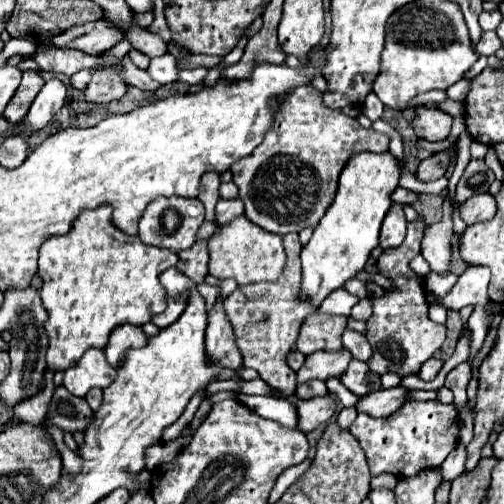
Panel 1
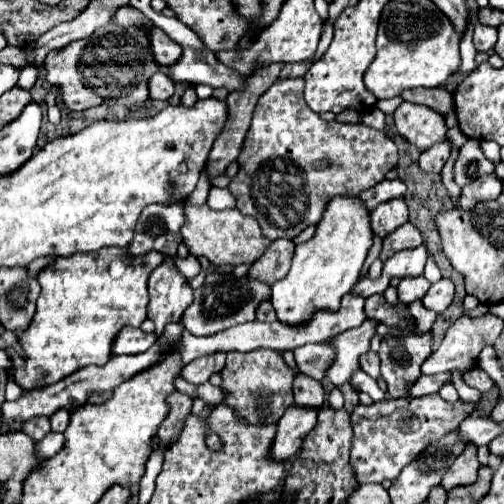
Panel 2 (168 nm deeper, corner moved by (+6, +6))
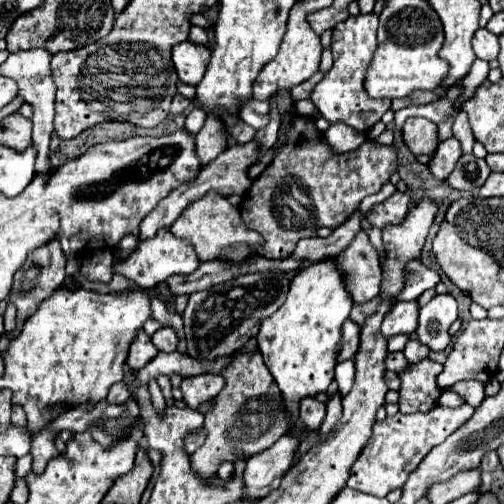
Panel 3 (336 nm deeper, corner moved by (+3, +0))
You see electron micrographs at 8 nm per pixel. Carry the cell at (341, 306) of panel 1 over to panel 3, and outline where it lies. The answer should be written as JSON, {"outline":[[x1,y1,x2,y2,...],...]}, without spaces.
{"outline":[[414,261,414,263,408,263,408,267,406,267,408,271,406,271,406,279,408,279,408,283,406,283,406,287,404,287,404,291,400,293,400,301,414,301,414,299,418,299,426,289,432,289,432,287,436,287,438,283,440,283,440,277,438,277,438,273,436,271,432,271,430,267,426,267,422,261]]}

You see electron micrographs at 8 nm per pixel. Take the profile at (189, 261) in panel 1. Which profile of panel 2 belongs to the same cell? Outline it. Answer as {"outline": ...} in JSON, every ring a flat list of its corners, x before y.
{"outline":[[163,261,149,277,149,297,147,317,155,323,157,335,161,335,167,323,181,321,183,311,193,301,193,289,169,261]]}

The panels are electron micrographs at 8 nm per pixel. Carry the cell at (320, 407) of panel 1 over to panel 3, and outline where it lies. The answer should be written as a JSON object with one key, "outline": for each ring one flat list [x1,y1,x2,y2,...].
{"outline":[[282,435,270,449,250,457,244,467,244,495,246,501,266,497,278,489,284,473,292,467,298,451,298,439]]}

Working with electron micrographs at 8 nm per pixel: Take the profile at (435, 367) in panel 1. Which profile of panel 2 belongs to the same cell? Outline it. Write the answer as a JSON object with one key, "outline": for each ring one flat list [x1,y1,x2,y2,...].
{"outline":[[487,313,487,315,483,315,483,317,475,317,475,319,465,317,465,315,459,317,459,319,449,327,449,331,447,331,441,347,439,347,437,351,433,351,433,353,423,361,421,373,423,373,423,375,437,375,437,373,445,373,445,371,451,371,451,369,461,369,461,371,465,373,465,371,473,369,473,367,477,365,477,355,479,355,483,343,493,345,493,341,499,337,501,329,503,329,503,319,499,319,499,317,491,315,491,313]]}

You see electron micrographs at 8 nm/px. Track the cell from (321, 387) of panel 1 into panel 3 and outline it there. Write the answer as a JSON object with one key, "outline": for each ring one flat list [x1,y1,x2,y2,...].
{"outline":[[302,399,300,403,300,421,310,429,316,431,320,423,326,417,326,405,320,403,318,399]]}

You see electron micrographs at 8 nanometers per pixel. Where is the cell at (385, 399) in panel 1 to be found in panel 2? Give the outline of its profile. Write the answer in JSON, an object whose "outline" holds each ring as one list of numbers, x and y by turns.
{"outline":[[439,373,439,375,421,375,413,385,409,385,409,397,423,397,437,393,443,383,451,381,449,373]]}

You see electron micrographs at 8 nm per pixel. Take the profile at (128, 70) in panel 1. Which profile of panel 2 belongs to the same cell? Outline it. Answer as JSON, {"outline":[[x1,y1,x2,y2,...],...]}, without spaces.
{"outline":[[157,71,149,79,149,85,147,87,149,87,149,97,151,99,165,101,165,99,169,99,173,95,173,81,165,73,161,73,161,71]]}

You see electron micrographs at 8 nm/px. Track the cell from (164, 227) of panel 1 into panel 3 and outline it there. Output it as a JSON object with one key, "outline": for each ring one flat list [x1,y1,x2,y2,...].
{"outline":[[160,229,154,239,140,243,126,261,114,263,112,271,136,281,140,287,146,289,146,287,156,287,156,283,162,283,166,277,174,273,184,273,184,275,192,273,198,265,200,265,200,259,196,259,196,253,192,251,192,247,188,247,188,243,184,243,184,239,176,239,170,233,170,229]]}

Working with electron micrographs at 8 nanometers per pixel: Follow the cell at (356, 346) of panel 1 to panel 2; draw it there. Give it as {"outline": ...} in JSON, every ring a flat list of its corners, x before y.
{"outline":[[373,351,365,353,365,357,361,357,359,363,361,363,361,369,365,373,369,373,373,379,379,377,379,355,377,353,373,353]]}

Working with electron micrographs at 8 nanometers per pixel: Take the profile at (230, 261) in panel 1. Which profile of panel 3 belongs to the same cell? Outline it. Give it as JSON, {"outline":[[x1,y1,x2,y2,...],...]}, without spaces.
{"outline":[[208,191,198,201,190,203,180,213,180,217,170,227,170,231,172,231,172,235,176,235,180,239,190,239,194,243,194,251,196,251,200,261,212,261,212,259,220,257,230,245,240,243,240,241,248,243,250,247,256,247,264,241,260,233,256,233,244,225,242,217,240,217,240,209,230,205,230,201,216,191]]}

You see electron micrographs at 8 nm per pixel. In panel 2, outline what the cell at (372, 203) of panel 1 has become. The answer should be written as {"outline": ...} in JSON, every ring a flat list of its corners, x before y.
{"outline":[[359,195,333,197,325,207,321,221,317,223,315,235,295,247,293,265,281,281,273,285,271,301,277,311,277,319,283,323,305,323,317,309,339,307,339,301,357,283,359,271,373,245,373,231,369,225,369,209,363,205]]}

